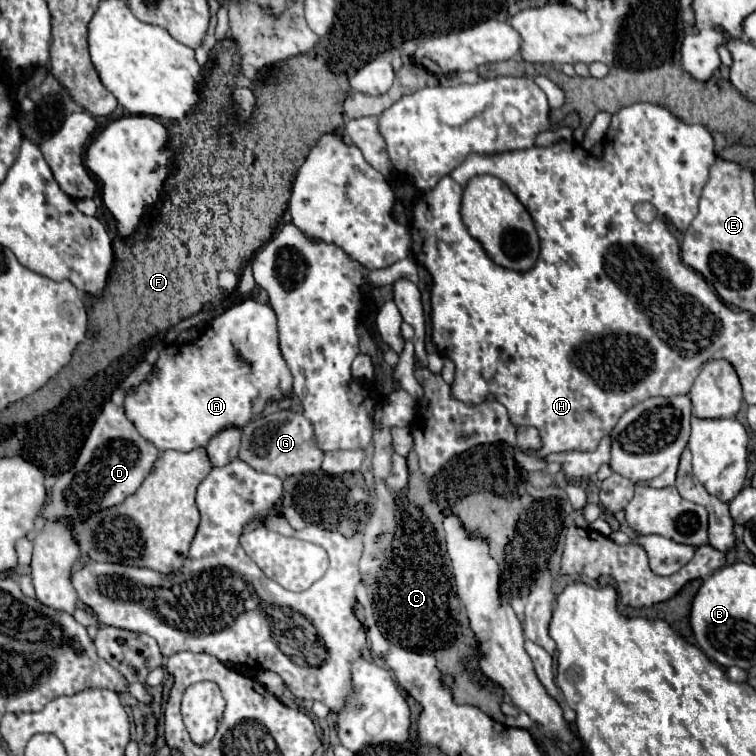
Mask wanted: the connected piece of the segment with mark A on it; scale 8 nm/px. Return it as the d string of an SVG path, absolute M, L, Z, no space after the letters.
M247 299L215 317L207 329L199 339L193 341L193 345L187 343L179 345L177 349L175 345L167 345L157 357L157 371L153 371L151 379L137 385L135 391L125 397L123 409L127 419L159 451L175 449L187 453L207 447L209 439L223 429L247 425L251 419L263 413L269 401L281 401L291 393L293 377L279 351L277 317L269 305Z

